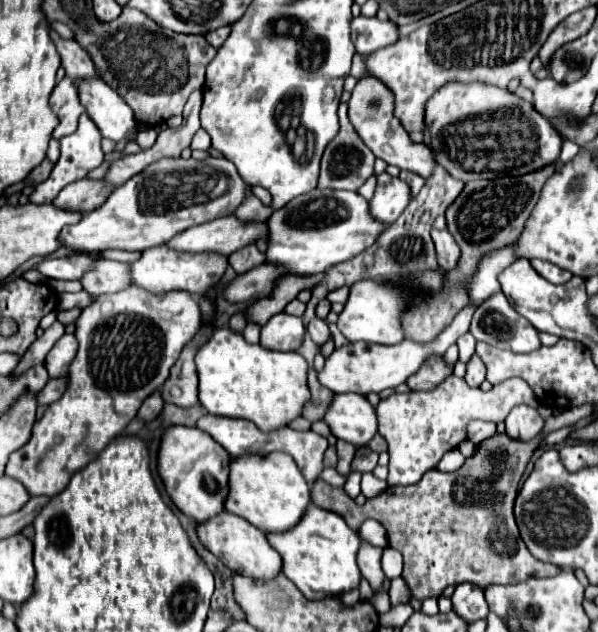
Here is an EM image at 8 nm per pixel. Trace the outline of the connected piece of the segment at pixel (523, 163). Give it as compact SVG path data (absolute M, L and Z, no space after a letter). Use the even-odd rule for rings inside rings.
M479 82L457 84L439 88L425 106L425 144L433 150L437 162L457 180L495 178L495 176L521 176L525 172L541 170L543 166L557 164L563 138L551 122L535 112L531 102L509 94L507 90L485 86ZM463 122L481 122L477 128L471 124L471 136L463 144Z

